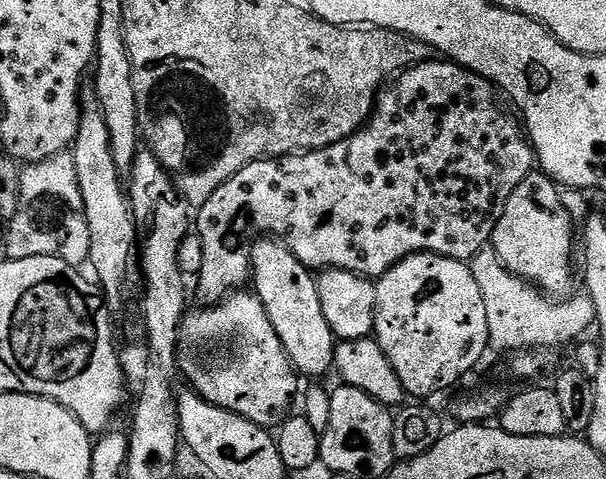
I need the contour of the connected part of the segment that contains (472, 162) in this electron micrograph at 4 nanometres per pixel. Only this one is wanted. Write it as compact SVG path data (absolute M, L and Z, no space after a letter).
M433 57L426 62L416 63L414 67L406 67L404 71L400 72L396 83L397 91L387 92L388 90L386 90L376 100L375 110L370 115L369 122L364 127L360 127L354 135L348 135L343 141L318 151L302 151L296 155L283 155L279 159L255 161L251 165L239 169L239 173L235 173L235 177L231 177L226 183L219 185L219 189L215 189L215 193L211 193L209 200L195 215L195 233L203 241L203 269L195 276L197 295L202 299L200 301L202 304L216 305L234 289L244 288L250 282L250 248L247 243L245 247L244 241L233 232L237 218L245 210L249 210L253 214L253 223L261 230L261 233L268 233L272 238L284 243L285 248L291 253L295 253L297 260L314 273L334 267L356 275L380 277L391 270L396 263L406 259L408 255L428 253L442 255L448 259L472 261L479 252L490 246L495 225L507 205L507 197L511 197L511 193L515 193L518 185L535 171L533 144L529 142L524 126L519 122L516 114L508 115L497 104L498 92L488 79L476 75L473 71L468 71L467 68L461 67L455 62L446 61L444 58Z

